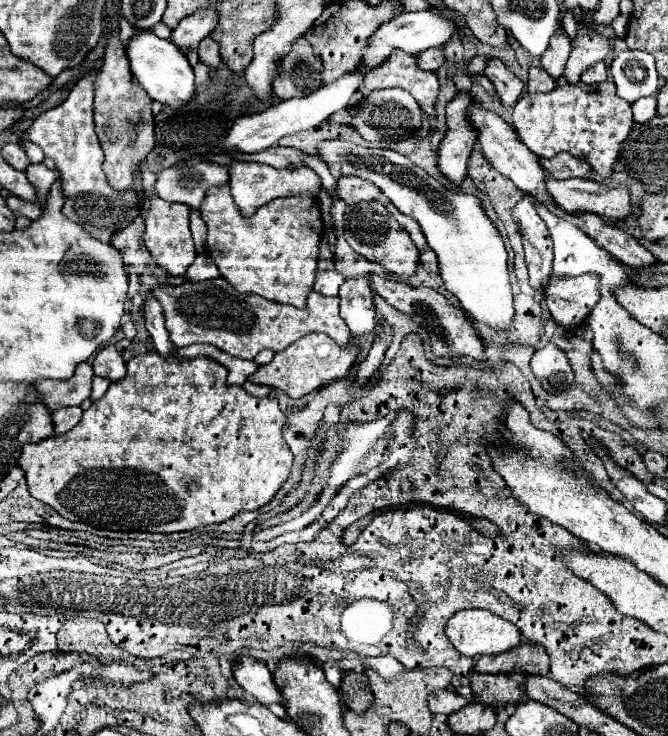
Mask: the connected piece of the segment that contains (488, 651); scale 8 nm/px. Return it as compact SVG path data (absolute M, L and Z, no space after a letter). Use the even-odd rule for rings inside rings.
M460 610L446 624L446 636L452 646L464 656L498 656L520 646L522 632L512 622L492 614L490 610Z

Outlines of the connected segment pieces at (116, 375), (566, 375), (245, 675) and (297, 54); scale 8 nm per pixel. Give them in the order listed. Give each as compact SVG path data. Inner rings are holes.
M108 344L104 346L94 362L92 362L92 368L94 368L94 374L100 376L100 378L106 378L110 382L118 382L126 376L126 362L122 358L122 354L116 350L116 346Z
M552 342L534 352L532 372L542 388L550 394L560 394L574 382L574 372L564 350L560 350Z
M240 658L238 666L234 668L236 682L256 698L256 702L270 706L270 704L284 704L282 692L274 684L272 672L266 668L266 664L252 660L252 658Z
M296 40L292 50L284 56L280 76L272 82L274 94L280 100L302 98L312 94L320 82L322 62L314 56L314 50L306 40Z

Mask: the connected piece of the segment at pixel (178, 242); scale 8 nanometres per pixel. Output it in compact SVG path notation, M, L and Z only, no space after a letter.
M146 164L142 166L142 178L144 178L144 194L146 194L146 212L144 212L144 244L158 262L158 266L166 268L172 276L184 276L186 268L196 258L196 248L190 236L190 206L186 204L174 204L162 200L158 194L154 194L156 174L152 174Z

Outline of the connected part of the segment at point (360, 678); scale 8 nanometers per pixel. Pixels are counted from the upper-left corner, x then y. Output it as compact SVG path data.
M356 672L344 674L340 684L340 696L344 706L356 714L364 714L374 702L374 694L368 686L368 676Z

